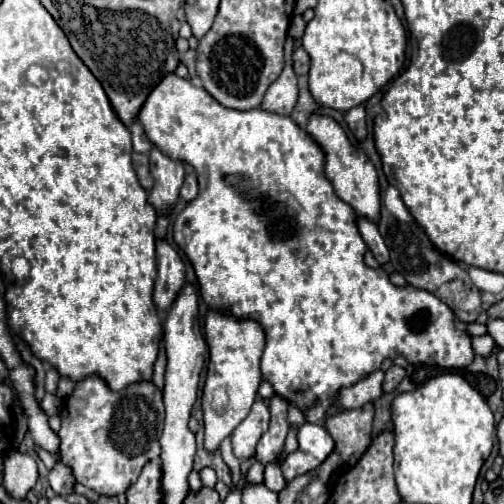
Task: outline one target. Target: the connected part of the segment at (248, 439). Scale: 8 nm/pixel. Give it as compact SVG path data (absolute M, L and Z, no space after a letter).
M261 398L255 400L249 416L233 430L233 452L239 460L247 460L255 456L255 446L263 432L269 428L269 408Z

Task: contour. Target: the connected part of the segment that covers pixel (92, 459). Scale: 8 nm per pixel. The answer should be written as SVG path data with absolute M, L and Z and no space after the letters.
M91 374L77 382L71 396L63 402L59 416L61 416L61 430L59 430L61 460L73 468L73 474L79 484L95 490L99 496L117 496L125 492L137 480L145 462L161 454L159 434L163 432L165 408L163 408L163 392L153 382L139 380L119 392L113 392L101 376Z

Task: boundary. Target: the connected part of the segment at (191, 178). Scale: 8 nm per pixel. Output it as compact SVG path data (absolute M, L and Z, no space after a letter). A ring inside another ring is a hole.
M191 172L185 176L185 184L181 188L181 198L185 202L191 202L195 196L197 196L197 176L195 176L195 172Z

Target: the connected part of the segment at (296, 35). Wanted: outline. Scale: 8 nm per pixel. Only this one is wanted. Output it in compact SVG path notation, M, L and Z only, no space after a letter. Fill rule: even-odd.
M297 14L295 18L293 18L293 22L291 22L291 28L289 28L289 36L297 42L297 40L301 40L301 36L303 36L303 32L305 32L305 26L307 26L307 22L303 20L303 16L301 14Z

